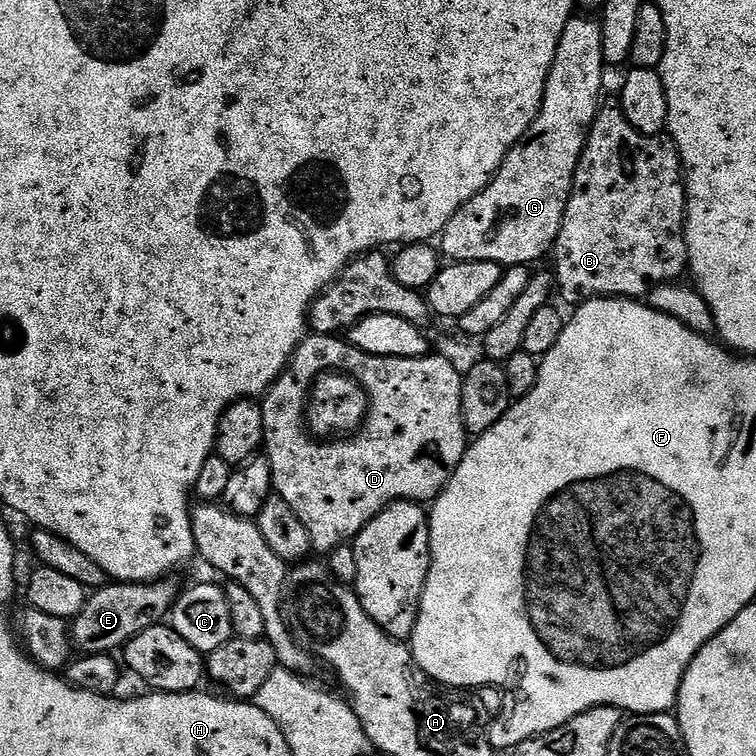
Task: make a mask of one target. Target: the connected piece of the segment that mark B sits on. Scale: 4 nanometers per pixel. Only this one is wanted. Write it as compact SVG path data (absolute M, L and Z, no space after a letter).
M618 106L601 107L584 142L584 153L576 167L572 193L564 221L554 245L558 296L571 306L605 296L644 298L659 284L670 284L689 271L684 217L688 194L680 162L680 151L667 135L643 136L624 117Z

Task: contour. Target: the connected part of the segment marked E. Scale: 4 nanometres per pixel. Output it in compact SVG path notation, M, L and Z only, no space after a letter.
M161 578L149 580L147 584L125 584L123 582L109 582L103 588L97 588L89 595L88 601L82 606L80 613L71 621L70 635L73 645L81 653L91 654L93 652L115 653L129 644L142 630L161 623L173 611L176 601L182 593L182 585L172 580L176 578Z

